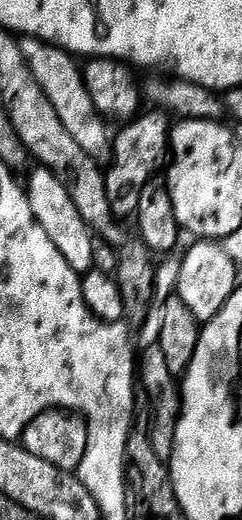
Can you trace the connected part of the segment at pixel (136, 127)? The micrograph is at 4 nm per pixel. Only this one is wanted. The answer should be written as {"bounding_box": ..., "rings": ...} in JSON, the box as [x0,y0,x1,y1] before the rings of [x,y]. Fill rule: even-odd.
{"bounding_box":[104,112,170,220],"rings":[[[152,112],[131,119],[110,146],[112,167],[104,174],[104,187],[110,200],[112,214],[117,220],[131,219],[142,200],[142,188],[161,173],[170,150],[170,118],[164,112]],[[164,162],[164,163],[163,163]],[[160,165],[161,170],[160,170]]]}

